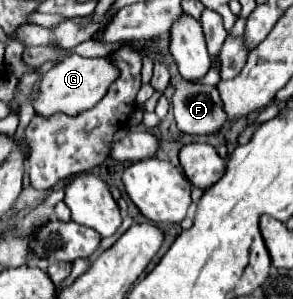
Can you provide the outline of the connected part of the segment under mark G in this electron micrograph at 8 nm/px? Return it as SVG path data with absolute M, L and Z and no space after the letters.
M80 55L64 57L48 73L44 73L38 95L32 99L32 107L40 117L50 117L54 113L78 115L82 111L88 111L88 107L94 107L106 95L110 83L116 77L118 77L118 67L110 63L108 57L100 59L86 59Z

